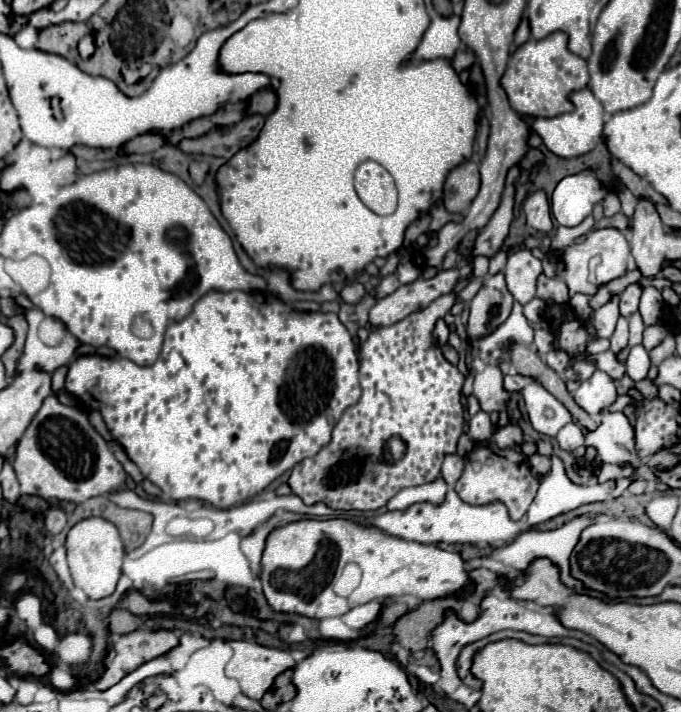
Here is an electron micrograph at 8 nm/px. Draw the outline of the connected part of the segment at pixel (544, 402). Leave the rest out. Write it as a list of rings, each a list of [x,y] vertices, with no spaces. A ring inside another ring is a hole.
[[[505,374],[503,386],[507,392],[519,392],[525,398],[529,420],[537,432],[545,436],[557,436],[557,432],[567,422],[573,422],[569,410],[553,394],[549,394],[535,378],[521,374]]]

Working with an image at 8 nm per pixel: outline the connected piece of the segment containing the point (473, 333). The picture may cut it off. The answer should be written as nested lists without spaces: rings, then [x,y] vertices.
[[[503,272],[491,276],[481,290],[471,300],[471,314],[469,314],[469,326],[467,332],[473,340],[479,336],[491,334],[499,324],[503,324],[513,306],[513,296],[507,290]]]

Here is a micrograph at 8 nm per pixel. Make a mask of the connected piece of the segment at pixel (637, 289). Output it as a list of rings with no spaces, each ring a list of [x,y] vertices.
[[[631,284],[631,286],[627,286],[627,288],[621,292],[619,308],[621,308],[621,314],[623,314],[625,318],[629,318],[633,312],[637,312],[641,292],[643,292],[643,288],[641,288],[639,284]]]

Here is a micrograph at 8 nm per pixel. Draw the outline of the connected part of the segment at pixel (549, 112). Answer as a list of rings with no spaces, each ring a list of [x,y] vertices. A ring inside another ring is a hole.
[[[553,32],[539,42],[527,40],[513,52],[501,84],[515,112],[529,118],[551,118],[573,110],[573,104],[567,100],[567,96],[573,90],[581,90],[589,84],[589,72],[587,62],[567,50],[567,36],[563,32]]]

